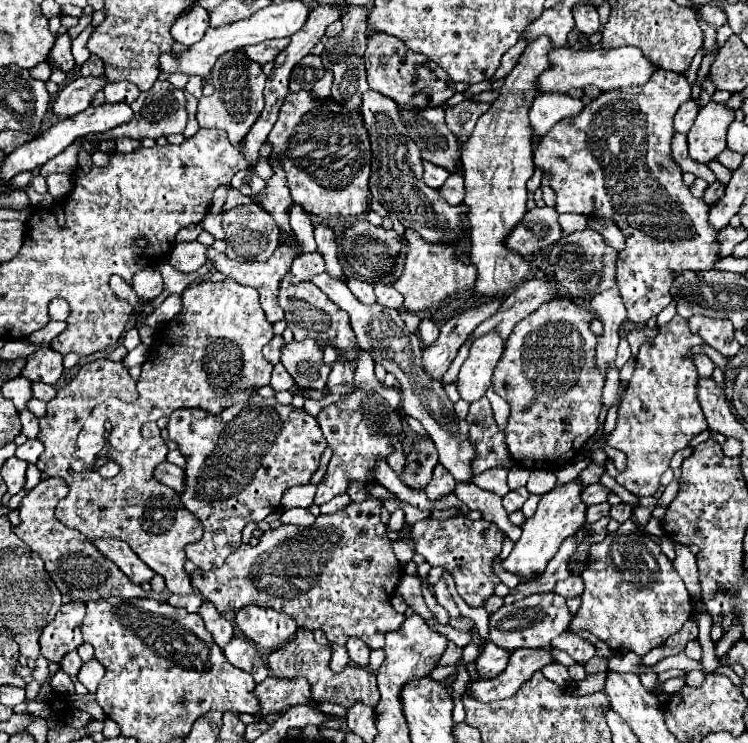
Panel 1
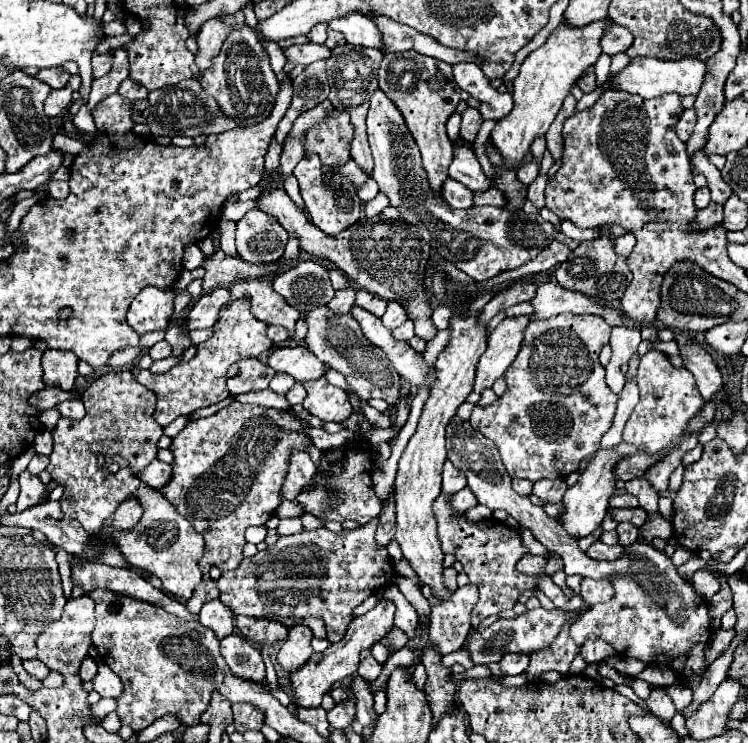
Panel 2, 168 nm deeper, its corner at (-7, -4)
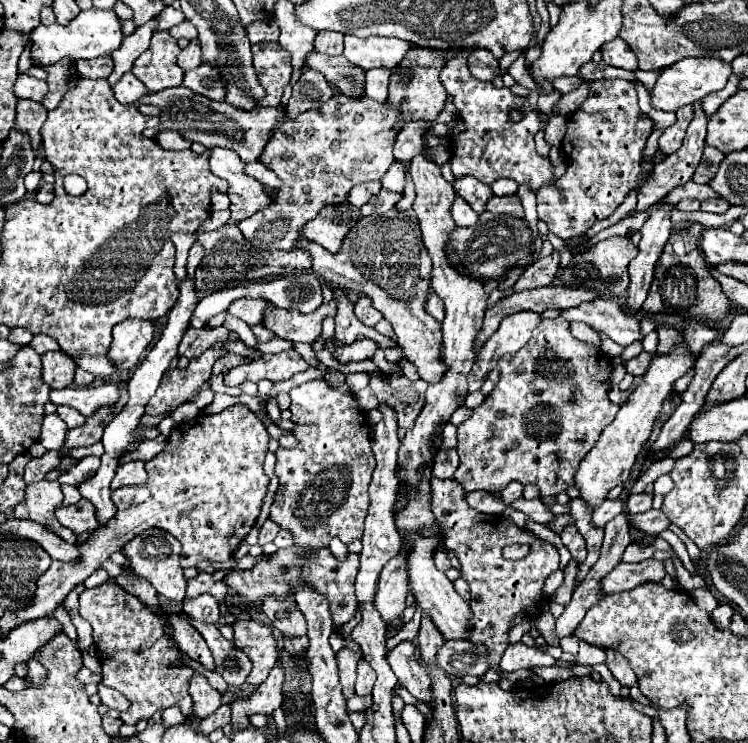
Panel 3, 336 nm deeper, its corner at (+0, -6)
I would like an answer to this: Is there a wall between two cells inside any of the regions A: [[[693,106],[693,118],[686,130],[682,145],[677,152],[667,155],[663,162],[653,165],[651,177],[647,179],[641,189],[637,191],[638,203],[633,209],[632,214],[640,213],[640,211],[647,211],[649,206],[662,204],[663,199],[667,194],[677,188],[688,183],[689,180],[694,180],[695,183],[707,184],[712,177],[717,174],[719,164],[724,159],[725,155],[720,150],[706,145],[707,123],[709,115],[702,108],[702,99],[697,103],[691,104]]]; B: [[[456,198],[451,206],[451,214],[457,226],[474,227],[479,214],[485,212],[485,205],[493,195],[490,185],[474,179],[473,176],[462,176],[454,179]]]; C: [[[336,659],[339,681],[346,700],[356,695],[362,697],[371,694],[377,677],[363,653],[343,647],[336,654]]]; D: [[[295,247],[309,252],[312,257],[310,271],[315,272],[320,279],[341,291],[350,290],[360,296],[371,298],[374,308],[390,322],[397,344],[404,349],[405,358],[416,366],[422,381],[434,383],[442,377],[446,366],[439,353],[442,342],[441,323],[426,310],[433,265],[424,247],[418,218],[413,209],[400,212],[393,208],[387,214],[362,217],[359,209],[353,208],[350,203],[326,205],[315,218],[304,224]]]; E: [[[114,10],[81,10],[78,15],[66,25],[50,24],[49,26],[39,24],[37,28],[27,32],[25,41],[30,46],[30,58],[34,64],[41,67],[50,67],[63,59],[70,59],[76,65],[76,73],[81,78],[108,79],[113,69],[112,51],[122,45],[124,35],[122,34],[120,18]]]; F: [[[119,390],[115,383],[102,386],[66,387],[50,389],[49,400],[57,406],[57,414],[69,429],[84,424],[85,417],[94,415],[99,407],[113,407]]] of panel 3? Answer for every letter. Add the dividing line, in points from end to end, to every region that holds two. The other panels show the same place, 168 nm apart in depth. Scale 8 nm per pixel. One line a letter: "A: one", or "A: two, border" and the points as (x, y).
A: two, border (705, 144), (699, 162), (692, 179)
B: two, border (457, 195), (468, 204), (478, 214)
C: two, border (362, 657), (356, 661), (354, 691), (357, 694)
D: two, border (363, 217), (355, 222), (334, 252), (301, 237)
E: two, border (110, 55), (105, 53), (92, 58), (78, 59), (74, 62)
F: two, border (57, 406), (61, 404), (69, 405), (79, 411), (84, 417)

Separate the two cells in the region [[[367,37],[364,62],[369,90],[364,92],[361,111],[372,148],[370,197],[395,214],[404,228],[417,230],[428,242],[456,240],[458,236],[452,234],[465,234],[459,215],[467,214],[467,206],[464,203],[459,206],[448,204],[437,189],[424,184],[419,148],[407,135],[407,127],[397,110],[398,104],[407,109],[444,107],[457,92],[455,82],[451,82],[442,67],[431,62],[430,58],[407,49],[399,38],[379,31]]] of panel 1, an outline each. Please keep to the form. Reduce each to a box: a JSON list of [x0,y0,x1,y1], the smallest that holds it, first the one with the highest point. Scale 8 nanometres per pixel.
[[364,31,457,109],[361,90,467,242]]

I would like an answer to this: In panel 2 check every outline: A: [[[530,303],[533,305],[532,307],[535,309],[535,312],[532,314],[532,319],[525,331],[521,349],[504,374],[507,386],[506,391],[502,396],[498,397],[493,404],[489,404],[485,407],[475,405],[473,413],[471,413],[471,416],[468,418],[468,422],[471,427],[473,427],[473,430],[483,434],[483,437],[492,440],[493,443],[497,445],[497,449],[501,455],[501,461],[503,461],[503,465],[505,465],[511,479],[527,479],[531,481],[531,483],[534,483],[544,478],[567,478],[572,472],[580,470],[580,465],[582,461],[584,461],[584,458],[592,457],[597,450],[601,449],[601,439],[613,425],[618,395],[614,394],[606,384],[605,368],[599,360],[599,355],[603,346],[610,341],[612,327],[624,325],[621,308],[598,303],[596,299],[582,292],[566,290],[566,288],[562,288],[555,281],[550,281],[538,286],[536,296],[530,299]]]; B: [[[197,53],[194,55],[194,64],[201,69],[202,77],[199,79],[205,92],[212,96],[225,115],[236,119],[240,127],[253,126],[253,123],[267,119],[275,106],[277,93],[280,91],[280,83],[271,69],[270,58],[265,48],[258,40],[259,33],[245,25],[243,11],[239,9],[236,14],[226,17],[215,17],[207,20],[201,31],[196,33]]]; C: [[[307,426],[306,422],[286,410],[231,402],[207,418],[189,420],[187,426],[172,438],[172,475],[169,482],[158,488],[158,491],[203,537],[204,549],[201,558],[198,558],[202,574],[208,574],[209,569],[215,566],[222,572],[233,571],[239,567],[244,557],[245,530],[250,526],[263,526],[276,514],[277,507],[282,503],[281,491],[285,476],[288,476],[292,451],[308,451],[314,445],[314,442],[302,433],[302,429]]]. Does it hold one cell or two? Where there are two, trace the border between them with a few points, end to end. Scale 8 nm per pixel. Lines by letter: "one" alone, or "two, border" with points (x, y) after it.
A: two, border (531, 319), (546, 318), (559, 313), (590, 313), (599, 316), (612, 326)
B: two, border (244, 25), (234, 24), (229, 29), (220, 49), (209, 61), (204, 73)
C: one

